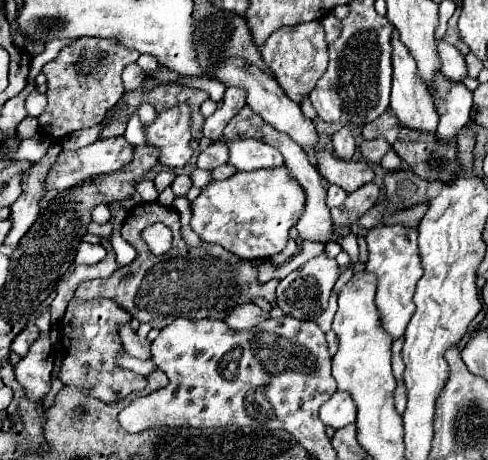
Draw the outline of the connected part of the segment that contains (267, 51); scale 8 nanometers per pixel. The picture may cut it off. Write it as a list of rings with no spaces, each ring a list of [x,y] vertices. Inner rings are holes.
[[[320,20],[280,28],[262,44],[260,54],[266,62],[266,66],[276,76],[278,84],[286,92],[288,98],[292,98],[296,104],[302,104],[304,98],[310,96],[310,90],[314,90],[318,78],[324,74],[328,66],[328,46],[324,42],[324,28]]]

